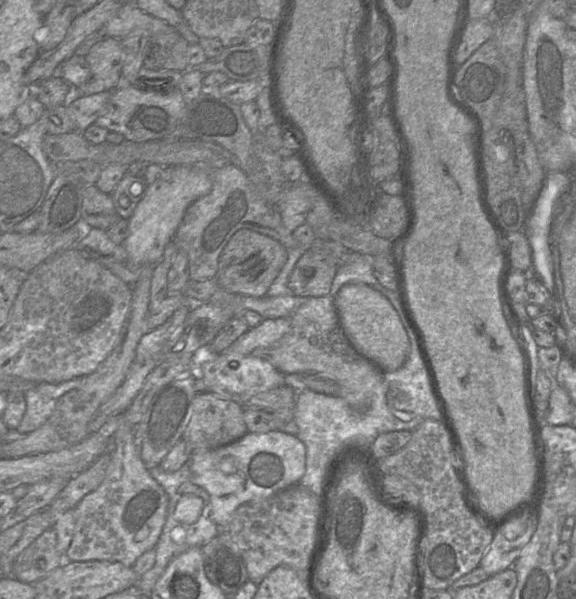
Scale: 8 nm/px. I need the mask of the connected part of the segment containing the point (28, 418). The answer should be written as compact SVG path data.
M85 376L58 383L39 383L24 394L26 410L17 431L33 432L46 423L55 411L58 400L75 388Z

